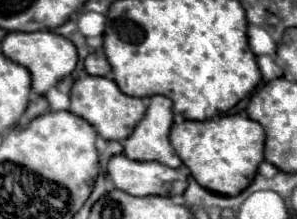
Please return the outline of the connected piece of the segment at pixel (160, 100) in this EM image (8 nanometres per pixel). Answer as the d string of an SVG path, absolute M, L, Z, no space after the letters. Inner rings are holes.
M153 95L145 117L135 125L133 133L123 141L125 157L129 157L133 161L157 161L157 163L167 165L167 167L179 167L181 159L177 157L175 149L169 143L171 125L173 125L173 103L171 103L171 99L165 95Z

